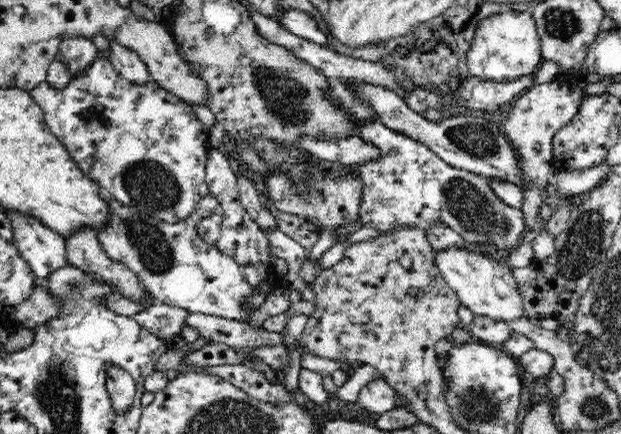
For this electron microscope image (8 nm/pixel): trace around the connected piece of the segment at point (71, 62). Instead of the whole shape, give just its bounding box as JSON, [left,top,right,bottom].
[57,37,98,76]

